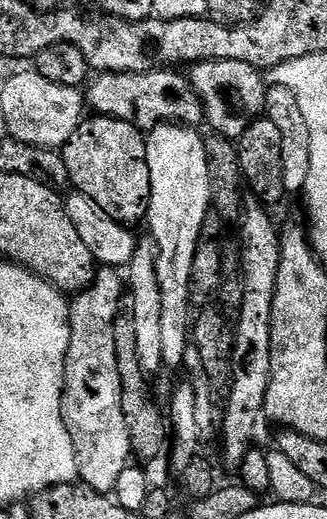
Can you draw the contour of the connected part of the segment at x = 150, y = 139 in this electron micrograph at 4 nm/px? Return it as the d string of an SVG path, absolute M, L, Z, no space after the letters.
M157 124L146 136L148 174L150 175L150 206L145 223L150 224L149 235L158 247L156 274L162 295L162 362L181 365L188 344L180 337L188 332L192 320L190 279L192 262L198 244L204 238L202 227L206 215L211 215L210 171L203 133L180 124Z

